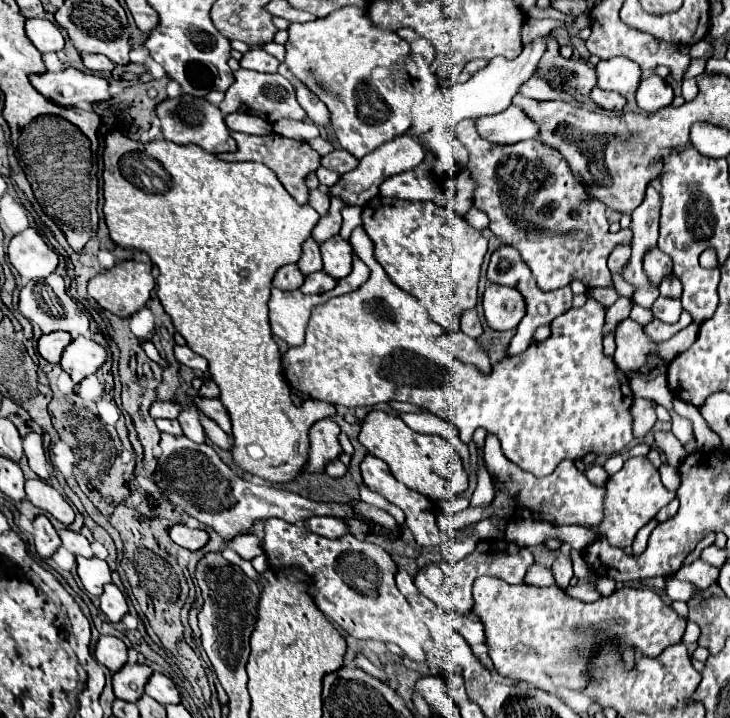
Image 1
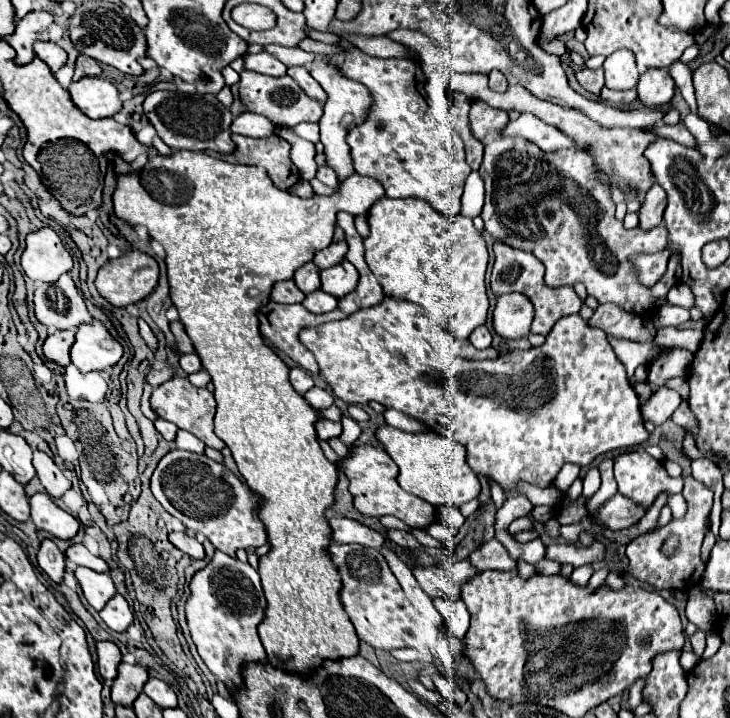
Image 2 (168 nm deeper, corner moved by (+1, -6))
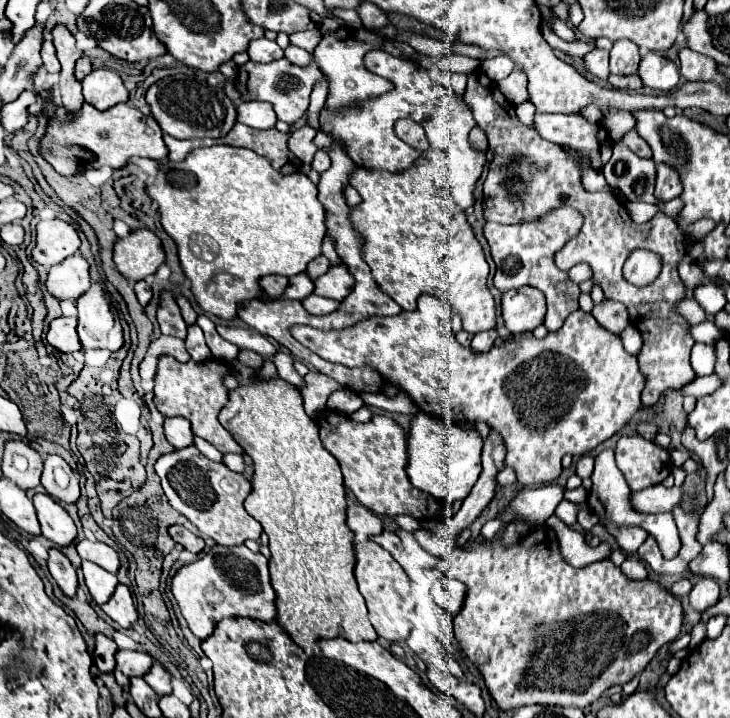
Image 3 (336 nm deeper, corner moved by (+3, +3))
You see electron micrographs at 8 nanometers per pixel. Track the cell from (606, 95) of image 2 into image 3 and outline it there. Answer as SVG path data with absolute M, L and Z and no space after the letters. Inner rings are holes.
M612 74L608 80L610 80L610 84L612 84L614 88L618 88L618 90L636 92L636 90L642 88L642 80L640 80L638 74L632 74L632 76L614 76L614 74Z

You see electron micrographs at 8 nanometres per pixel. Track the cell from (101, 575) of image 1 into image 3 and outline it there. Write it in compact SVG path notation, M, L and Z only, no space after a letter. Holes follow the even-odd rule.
M82 562L82 572L84 572L86 586L88 586L94 602L100 606L106 604L114 592L114 586L118 586L116 574L110 574L92 562Z

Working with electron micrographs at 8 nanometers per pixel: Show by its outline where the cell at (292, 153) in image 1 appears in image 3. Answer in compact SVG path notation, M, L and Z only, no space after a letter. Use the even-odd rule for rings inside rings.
M236 124L226 136L218 140L218 144L254 150L256 154L268 158L274 170L282 170L282 166L292 158L292 152L288 150L288 134L282 134L276 128L256 130L248 128L246 124Z

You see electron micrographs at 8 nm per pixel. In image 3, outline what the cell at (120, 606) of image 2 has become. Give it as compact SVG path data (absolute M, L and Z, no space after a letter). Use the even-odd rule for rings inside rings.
M118 584L112 598L102 606L102 610L114 620L118 622L122 628L130 628L136 620L138 620L138 612L132 600L130 590L124 584Z

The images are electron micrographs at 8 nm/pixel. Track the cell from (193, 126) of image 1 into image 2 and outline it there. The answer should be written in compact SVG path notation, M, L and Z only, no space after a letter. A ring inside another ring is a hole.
M154 91L144 101L144 113L158 131L158 137L170 147L170 149L188 149L188 151L206 151L212 149L216 153L232 153L234 141L230 139L230 123L232 113L226 109L214 95L184 95L176 91Z

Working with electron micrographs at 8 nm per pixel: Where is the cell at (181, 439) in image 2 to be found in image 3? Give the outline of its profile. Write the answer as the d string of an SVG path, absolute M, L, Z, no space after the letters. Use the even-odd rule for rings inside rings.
M194 438L194 446L196 446L204 456L208 456L210 460L214 460L214 462L224 462L224 460L222 460L222 454L220 454L210 442L204 442L202 438Z

